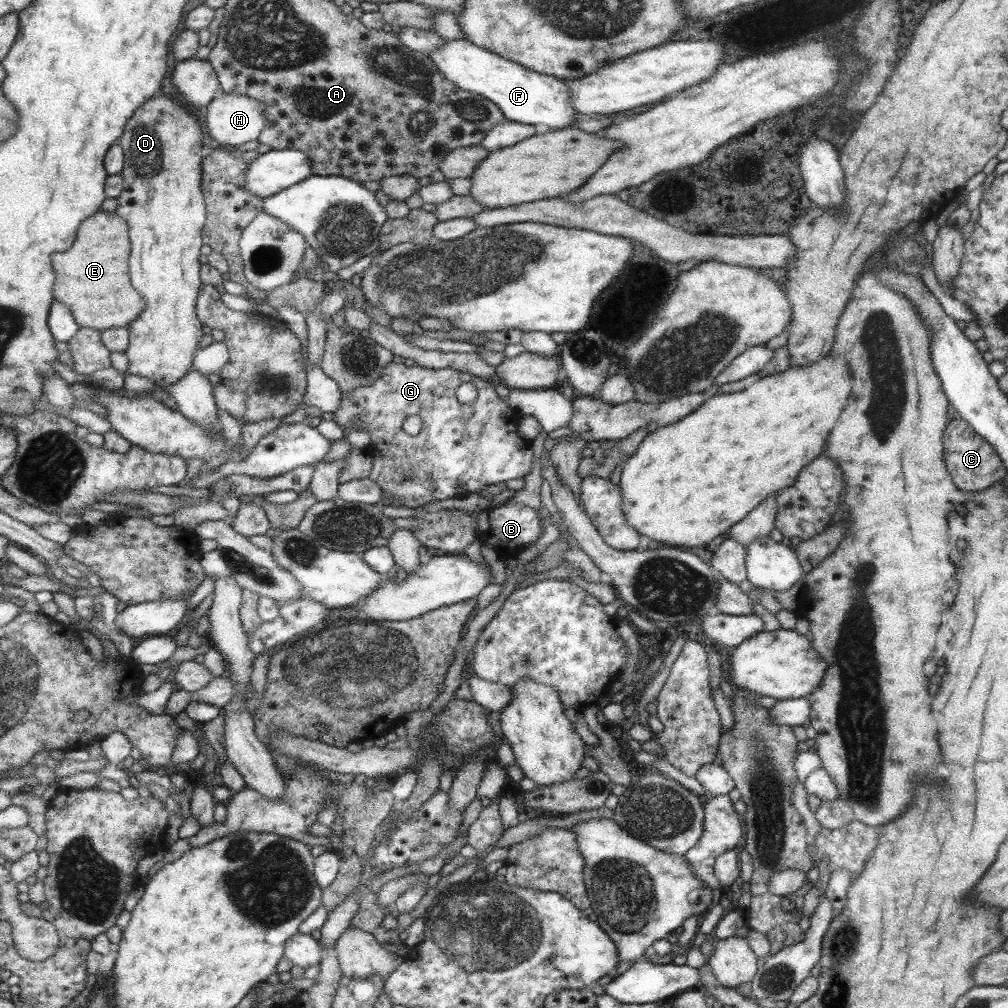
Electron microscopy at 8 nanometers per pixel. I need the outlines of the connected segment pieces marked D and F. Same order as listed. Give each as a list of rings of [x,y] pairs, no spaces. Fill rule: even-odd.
[[[164,95],[152,97],[135,111],[129,119],[126,131],[118,141],[125,150],[125,166],[122,172],[125,188],[118,196],[119,208],[116,213],[131,224],[131,276],[135,288],[139,288],[146,307],[145,311],[128,327],[130,346],[126,351],[129,356],[131,374],[153,380],[158,389],[175,384],[190,370],[192,358],[199,349],[202,321],[197,318],[197,297],[201,276],[199,273],[199,246],[201,246],[205,210],[201,192],[201,130],[185,106],[175,104]]]
[[[465,38],[445,41],[427,55],[434,62],[435,68],[453,86],[487,97],[487,100],[498,105],[507,120],[533,126],[545,124],[551,128],[565,128],[573,120],[577,120],[578,113],[571,104],[571,89],[563,79],[535,72],[517,61],[507,60],[506,57],[499,56],[489,49],[479,48]]]

